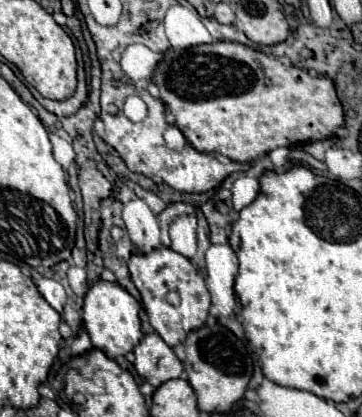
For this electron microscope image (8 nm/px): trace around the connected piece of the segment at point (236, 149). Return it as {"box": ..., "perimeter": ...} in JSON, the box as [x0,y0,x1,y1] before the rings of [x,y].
{"box":[152,41,344,163],"perimeter":[[[216,41],[216,43],[208,43],[208,45],[190,47],[190,49],[184,49],[184,51],[172,51],[170,49],[170,51],[166,51],[164,59],[158,63],[158,69],[152,75],[152,81],[160,89],[160,99],[164,101],[164,105],[176,115],[176,127],[184,133],[184,137],[186,137],[186,141],[190,145],[194,145],[202,153],[214,153],[214,151],[222,153],[224,157],[228,157],[232,161],[238,161],[238,163],[246,163],[246,161],[258,159],[258,157],[266,155],[268,151],[272,151],[276,147],[282,147],[282,145],[290,147],[290,145],[296,145],[298,141],[300,143],[310,143],[310,141],[330,139],[330,137],[334,137],[334,131],[344,125],[344,109],[342,109],[342,103],[336,97],[336,89],[334,89],[334,81],[332,79],[328,79],[324,75],[312,77],[306,69],[300,69],[300,67],[294,67],[294,65],[284,65],[276,57],[268,57],[266,53],[256,51],[252,47],[246,47],[246,45],[240,45],[240,43]]]}

